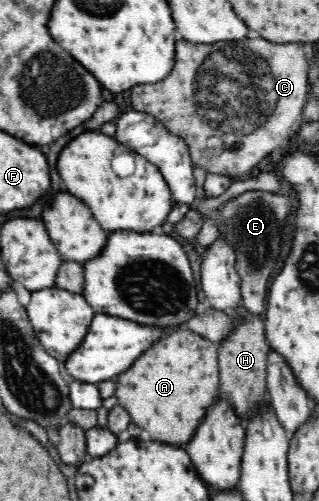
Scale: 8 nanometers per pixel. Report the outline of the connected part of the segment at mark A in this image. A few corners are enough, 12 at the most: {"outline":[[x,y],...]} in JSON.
{"outline":[[186,326],[119,377],[153,441],[185,447],[220,399],[219,345]]}

